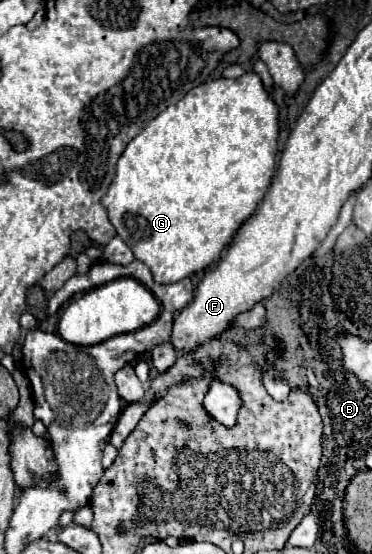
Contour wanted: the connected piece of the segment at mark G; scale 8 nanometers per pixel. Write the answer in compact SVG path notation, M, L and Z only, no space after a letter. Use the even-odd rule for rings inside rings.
M245 72L241 78L237 80L227 80L227 78L219 78L219 80L211 80L205 84L195 86L193 90L189 90L185 94L183 100L179 100L175 106L169 106L167 110L163 110L159 116L155 116L143 130L141 134L137 134L127 148L123 150L123 154L119 156L117 168L115 168L115 178L109 184L105 196L101 198L103 208L109 214L109 220L115 224L117 234L121 236L121 240L125 240L125 244L129 244L131 252L135 254L137 260L141 260L143 264L149 266L153 280L159 284L173 284L179 282L195 272L205 270L209 264L213 264L215 260L219 260L221 250L231 242L233 234L237 232L237 228L253 214L257 202L263 198L263 194L267 192L273 172L275 172L275 158L277 158L277 136L279 136L279 122L277 122L277 106L271 100L271 96L267 94L267 90L263 88L261 78L255 72Z

